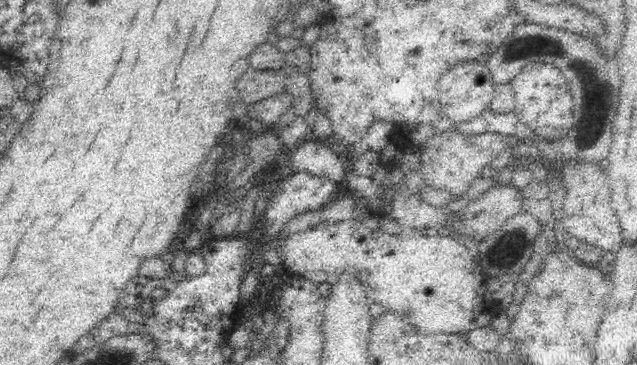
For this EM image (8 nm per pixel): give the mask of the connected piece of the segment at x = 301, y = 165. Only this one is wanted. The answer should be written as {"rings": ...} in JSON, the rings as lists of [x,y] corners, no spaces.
{"rings":[[[306,142],[286,156],[294,173],[308,173],[315,177],[326,177],[335,183],[344,180],[348,164],[340,161],[332,143]]]}

